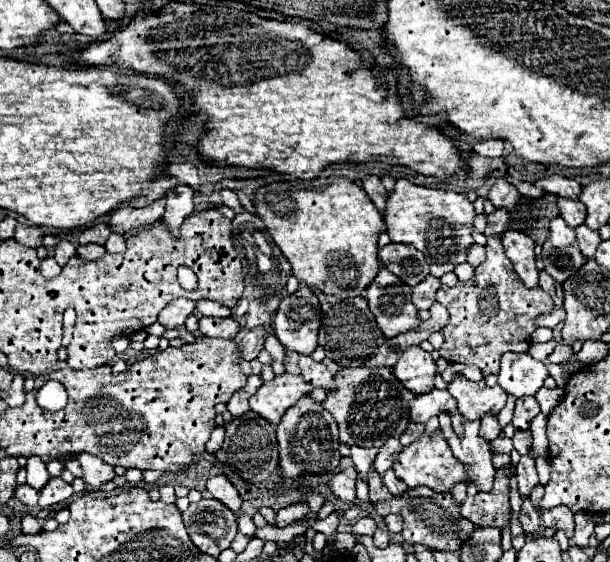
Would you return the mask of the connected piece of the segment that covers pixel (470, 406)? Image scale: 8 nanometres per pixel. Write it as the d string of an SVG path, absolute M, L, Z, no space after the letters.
M456 375L448 383L448 391L458 401L458 411L466 419L480 419L482 413L488 411L500 413L500 409L506 405L506 391L500 385L480 389L462 375Z

